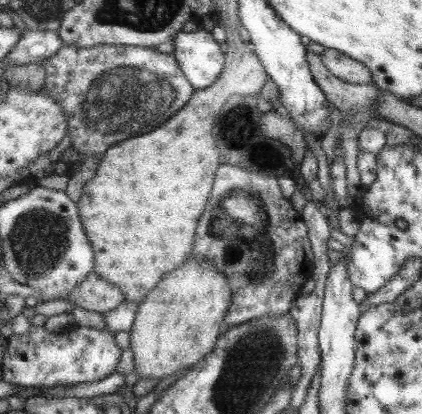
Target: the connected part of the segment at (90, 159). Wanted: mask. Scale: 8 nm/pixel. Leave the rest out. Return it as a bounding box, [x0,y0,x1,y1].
[42,44,194,203]

